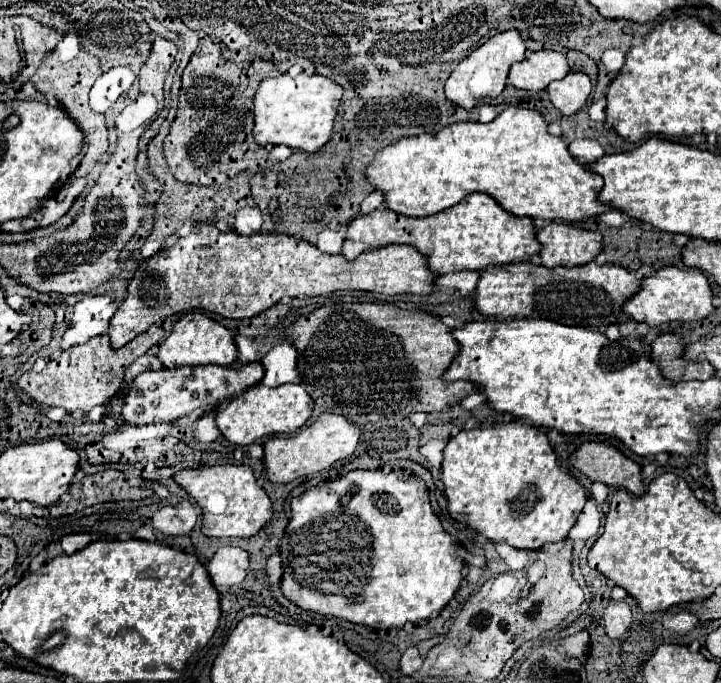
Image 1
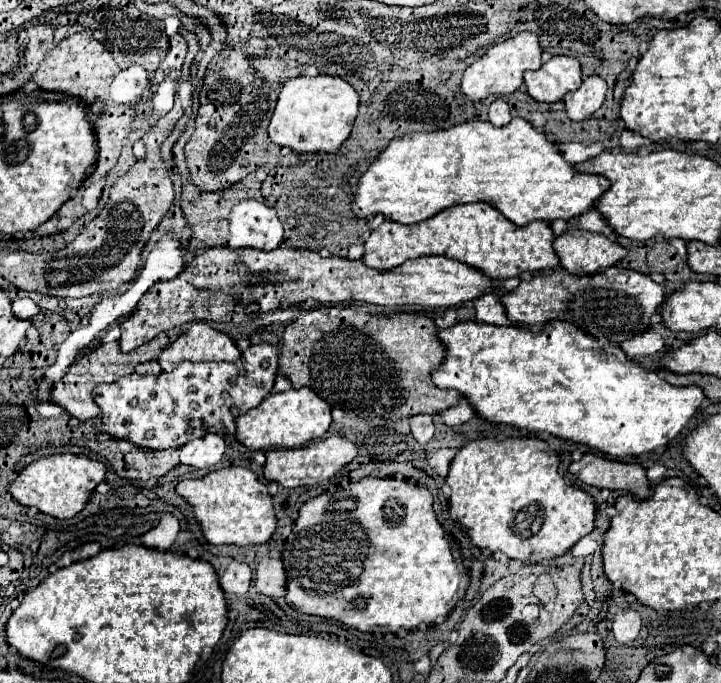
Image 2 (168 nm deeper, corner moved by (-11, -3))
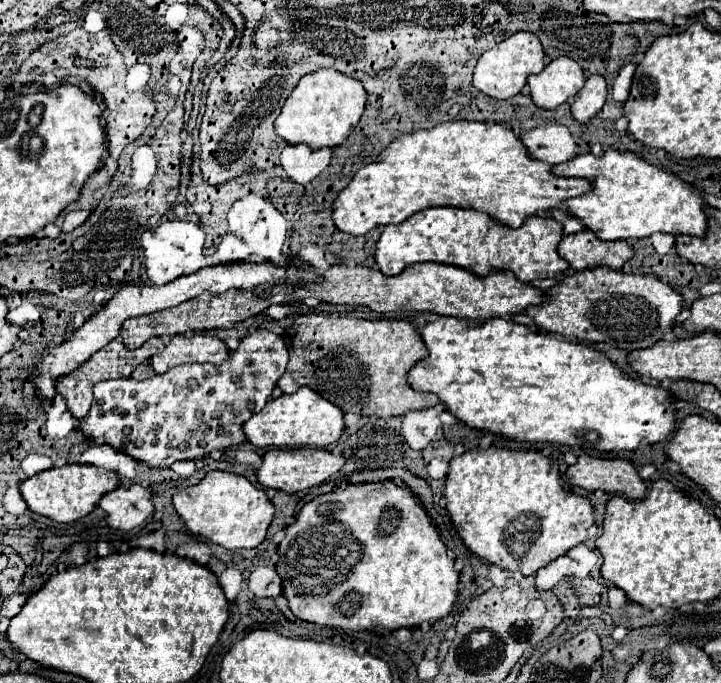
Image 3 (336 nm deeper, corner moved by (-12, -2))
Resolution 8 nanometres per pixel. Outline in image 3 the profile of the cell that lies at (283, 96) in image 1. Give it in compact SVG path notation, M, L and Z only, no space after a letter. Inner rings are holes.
M320 69L300 79L292 95L286 99L280 117L274 121L276 133L290 145L306 143L310 149L338 147L358 125L366 105L362 83L336 69Z

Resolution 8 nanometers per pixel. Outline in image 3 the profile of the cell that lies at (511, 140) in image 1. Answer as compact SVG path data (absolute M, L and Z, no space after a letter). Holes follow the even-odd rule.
M450 121L444 125L436 125L432 129L414 131L408 135L402 135L394 143L390 143L384 153L376 159L376 163L370 163L362 167L346 189L338 193L334 199L334 225L348 235L364 235L380 225L390 223L402 223L410 215L428 209L428 207L462 207L462 209L476 209L492 217L494 221L506 225L506 227L520 227L522 221L536 211L548 211L552 207L560 207L566 199L578 197L586 191L590 191L590 183L586 179L566 179L556 177L548 163L536 161L528 157L528 151L520 143L520 139L512 133L512 129L506 129L498 123L486 125L478 121Z

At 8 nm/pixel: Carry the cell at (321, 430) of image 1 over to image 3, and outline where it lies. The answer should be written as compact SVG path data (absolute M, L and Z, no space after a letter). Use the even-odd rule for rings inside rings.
M268 449L262 457L262 465L256 469L258 483L266 489L280 489L284 493L300 493L304 489L322 485L328 481L340 467L344 457L330 453L326 449Z

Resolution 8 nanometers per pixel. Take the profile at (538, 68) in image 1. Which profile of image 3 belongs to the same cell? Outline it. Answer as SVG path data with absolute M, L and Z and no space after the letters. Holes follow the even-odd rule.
M570 57L552 59L542 73L528 77L530 97L540 109L554 109L584 87L584 71Z

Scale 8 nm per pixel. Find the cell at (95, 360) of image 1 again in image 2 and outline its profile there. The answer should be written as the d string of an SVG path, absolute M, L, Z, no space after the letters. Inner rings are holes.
M159 334L155 336L153 340L149 340L147 344L135 348L135 352L121 352L119 344L117 342L109 342L109 344L99 344L95 346L91 352L79 356L67 370L67 374L61 378L59 384L53 386L51 390L51 402L53 404L59 404L63 406L73 418L85 422L89 418L97 418L99 416L99 406L95 404L93 400L93 390L99 386L99 384L105 384L105 382L115 382L119 380L121 376L129 376L135 372L135 366L141 364L141 362L149 362L149 360L155 360L159 356L159 352L169 344L169 338L167 334Z

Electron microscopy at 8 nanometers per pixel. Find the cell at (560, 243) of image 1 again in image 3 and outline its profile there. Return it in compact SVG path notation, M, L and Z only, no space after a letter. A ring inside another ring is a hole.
M588 229L566 235L558 245L558 253L576 271L594 269L600 265L606 265L610 269L622 269L622 265L634 255L628 241L600 241Z

